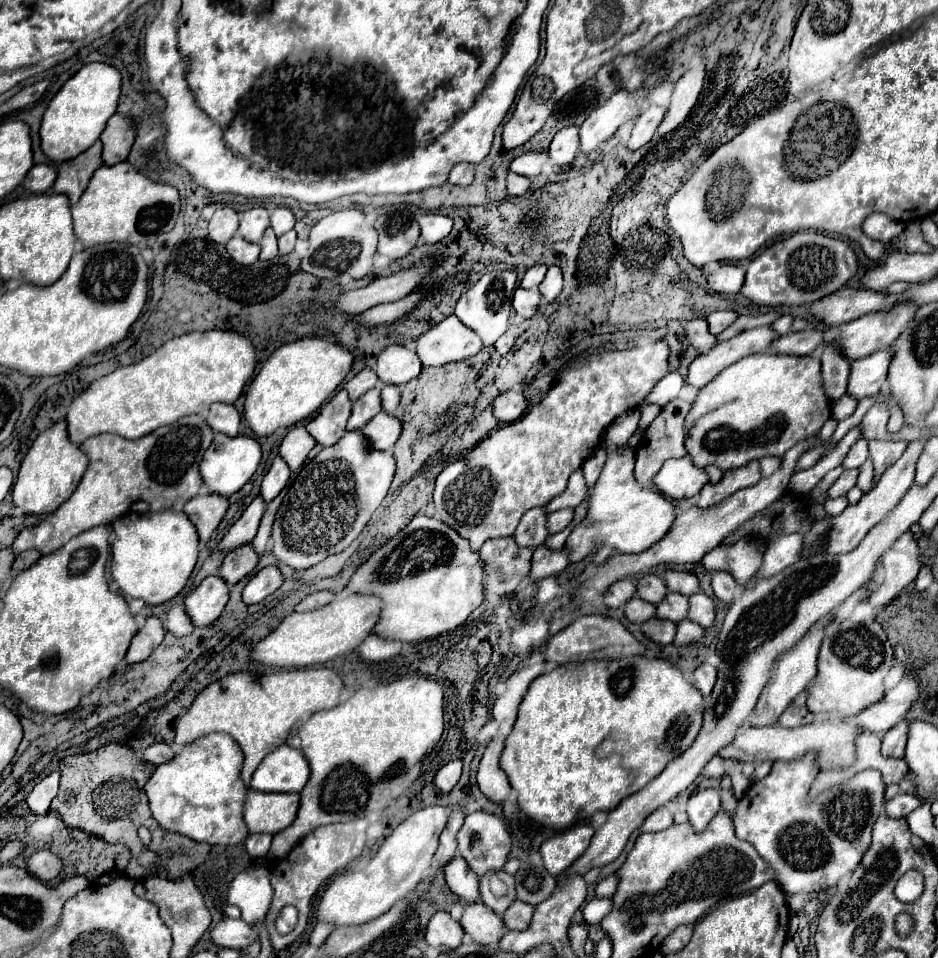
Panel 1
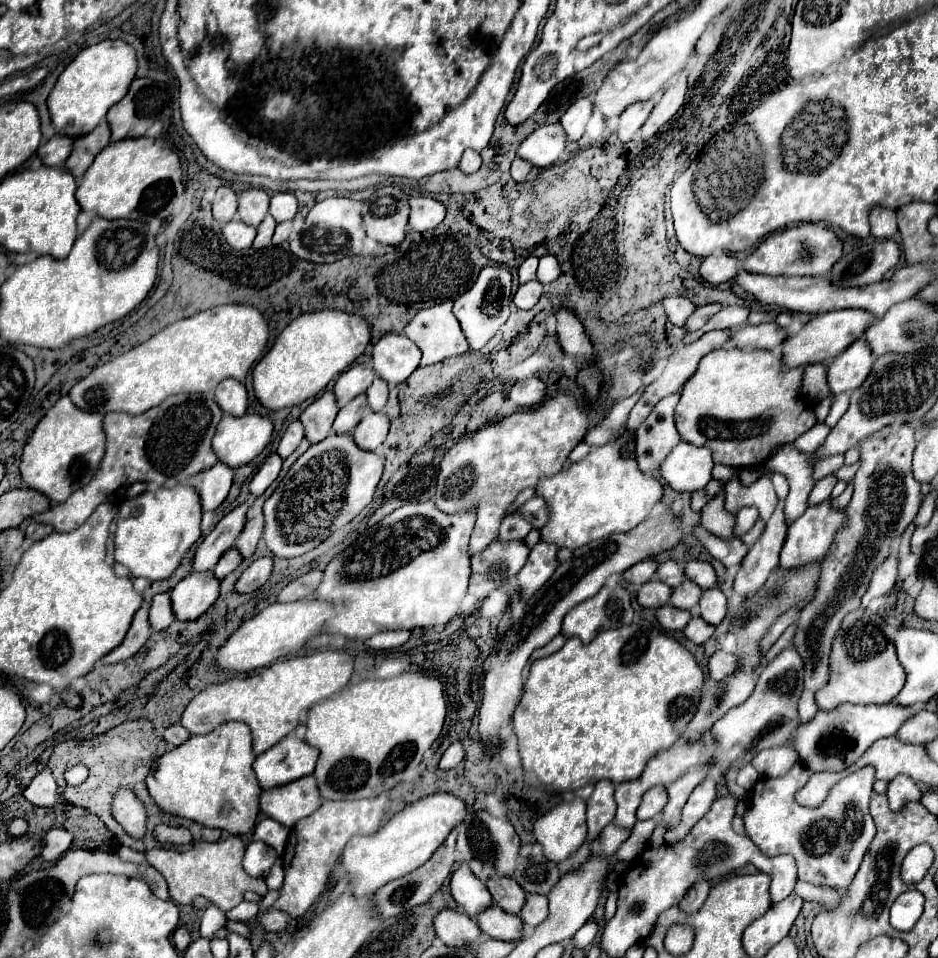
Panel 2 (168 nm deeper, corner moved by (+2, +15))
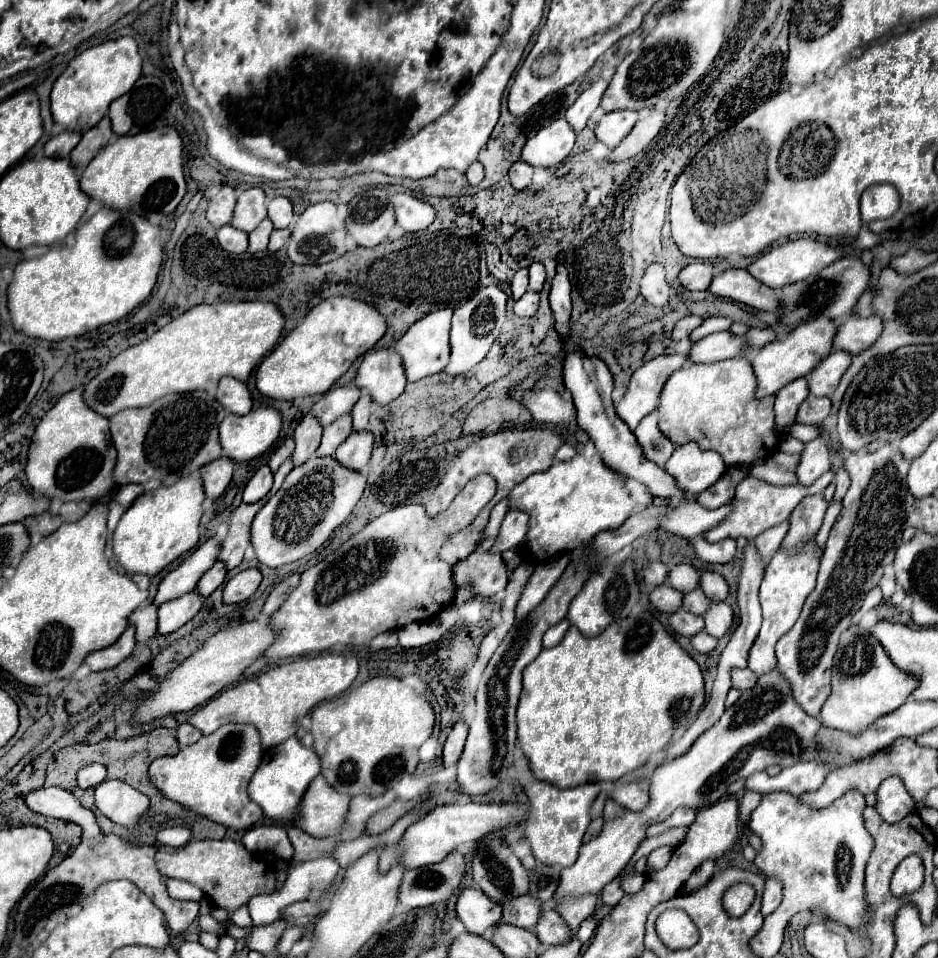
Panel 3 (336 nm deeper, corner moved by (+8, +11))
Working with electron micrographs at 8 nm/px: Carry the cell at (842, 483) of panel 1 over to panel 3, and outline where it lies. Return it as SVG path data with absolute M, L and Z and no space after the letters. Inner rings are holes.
M824 495L804 497L804 501L800 501L800 505L796 505L796 509L790 515L790 531L782 541L784 547L792 549L796 543L814 537L822 525L826 507L828 501L824 499Z

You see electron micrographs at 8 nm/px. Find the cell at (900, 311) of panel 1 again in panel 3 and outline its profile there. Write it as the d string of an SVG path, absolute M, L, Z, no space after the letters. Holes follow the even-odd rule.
M812 317L812 321L800 323L784 339L764 345L764 349L760 349L752 359L754 375L758 379L756 397L774 395L790 381L808 375L832 351L832 337L836 335L836 329L838 327L830 317Z

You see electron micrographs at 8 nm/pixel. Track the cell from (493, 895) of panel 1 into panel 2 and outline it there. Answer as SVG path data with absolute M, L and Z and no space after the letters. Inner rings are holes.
M494 877L494 881L488 881L486 887L490 889L494 903L502 907L506 913L518 915L526 903L528 893L510 877Z

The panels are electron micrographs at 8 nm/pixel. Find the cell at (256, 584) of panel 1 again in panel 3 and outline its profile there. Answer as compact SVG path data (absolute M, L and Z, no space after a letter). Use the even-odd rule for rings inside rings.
M254 567L240 571L224 585L224 603L240 603L246 601L260 585L262 573Z

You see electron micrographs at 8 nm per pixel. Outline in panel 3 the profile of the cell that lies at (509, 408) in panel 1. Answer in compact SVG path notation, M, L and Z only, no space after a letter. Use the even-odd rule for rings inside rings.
M542 387L542 389L532 389L524 395L524 407L532 413L536 421L542 423L560 423L572 429L578 437L578 441L586 443L588 437L584 431L578 431L576 427L576 411L572 401L564 401L554 389Z

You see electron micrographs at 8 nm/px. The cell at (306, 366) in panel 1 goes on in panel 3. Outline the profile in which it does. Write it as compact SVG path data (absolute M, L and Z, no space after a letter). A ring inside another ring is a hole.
M332 297L316 305L302 323L298 323L278 345L264 357L256 369L256 389L274 401L292 401L326 393L348 369L384 335L386 321L372 307L350 297Z

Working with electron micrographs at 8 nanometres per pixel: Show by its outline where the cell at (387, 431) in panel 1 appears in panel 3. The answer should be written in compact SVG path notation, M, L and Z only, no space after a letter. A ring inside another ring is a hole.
M352 431L348 435L348 439L336 449L334 457L344 467L362 471L368 465L368 461L370 461L372 449L374 449L374 437L372 437L370 431L360 431L360 433Z

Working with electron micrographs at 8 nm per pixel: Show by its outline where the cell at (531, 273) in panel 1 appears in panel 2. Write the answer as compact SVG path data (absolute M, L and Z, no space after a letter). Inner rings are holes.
M528 257L520 267L518 267L518 281L528 283L536 279L536 267L538 267L538 257Z

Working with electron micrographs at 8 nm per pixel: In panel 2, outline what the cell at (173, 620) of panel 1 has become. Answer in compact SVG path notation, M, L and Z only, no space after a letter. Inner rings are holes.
M166 593L156 595L152 599L152 607L150 607L150 627L152 627L152 631L168 629L172 621L174 621L174 615L172 615L170 595L166 595Z

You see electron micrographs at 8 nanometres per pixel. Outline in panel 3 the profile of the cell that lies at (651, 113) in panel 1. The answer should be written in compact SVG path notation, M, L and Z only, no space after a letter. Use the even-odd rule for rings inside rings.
M624 109L624 111L606 113L602 117L602 121L598 123L598 127L596 127L596 137L600 141L604 141L610 149L614 149L632 131L636 121L638 121L638 113L636 111Z

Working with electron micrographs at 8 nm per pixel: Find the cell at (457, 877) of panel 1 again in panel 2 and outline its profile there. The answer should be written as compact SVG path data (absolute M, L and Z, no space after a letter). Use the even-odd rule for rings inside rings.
M460 865L452 873L450 887L452 887L452 897L456 899L456 903L472 919L476 919L484 909L492 905L492 895L488 887L482 881L478 881L478 877L474 877L474 873L470 873L466 865Z

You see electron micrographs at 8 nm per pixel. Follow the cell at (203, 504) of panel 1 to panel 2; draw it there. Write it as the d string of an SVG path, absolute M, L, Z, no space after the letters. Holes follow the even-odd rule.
M218 461L214 467L198 473L190 481L190 485L196 487L198 493L200 493L204 511L214 511L226 499L226 495L230 491L230 485L232 485L232 475L234 475L232 467L222 465Z

